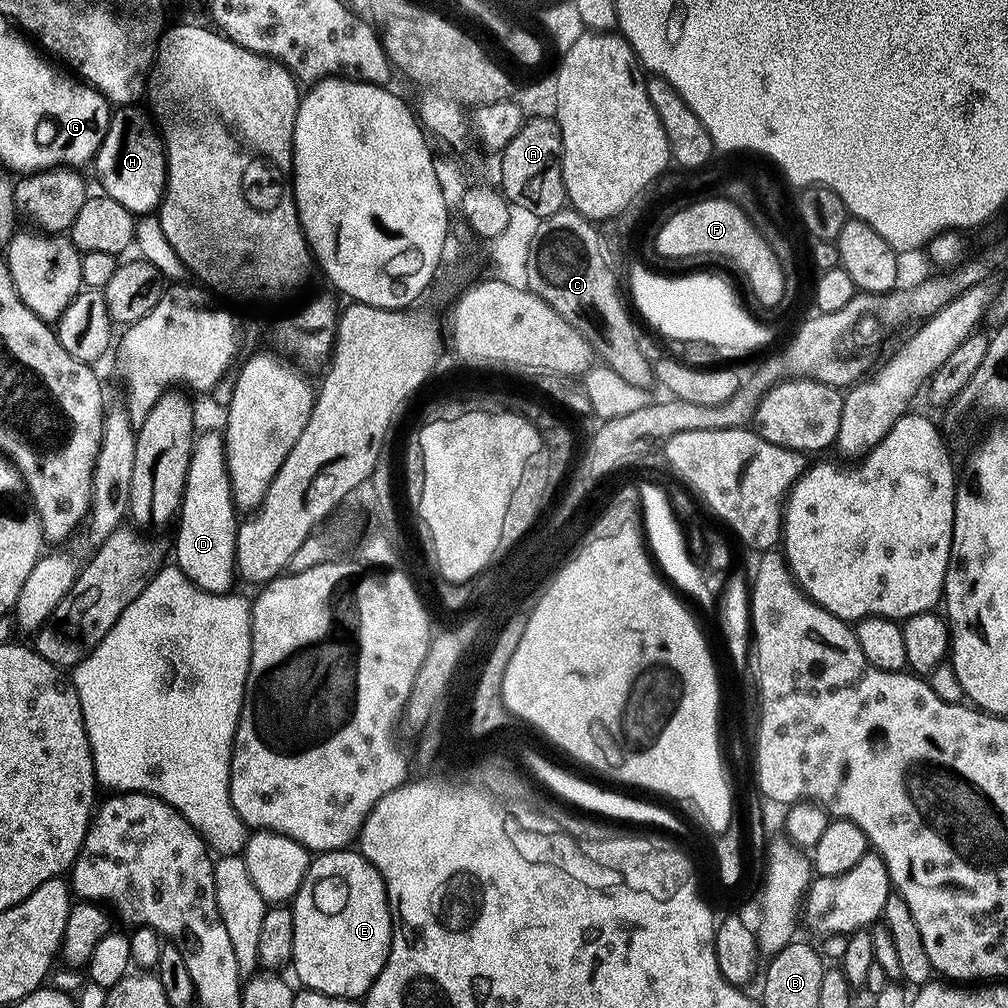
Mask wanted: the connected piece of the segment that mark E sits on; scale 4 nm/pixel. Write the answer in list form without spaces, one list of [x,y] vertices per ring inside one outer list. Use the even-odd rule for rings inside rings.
[[[337,850],[334,852],[319,853],[319,855],[313,859],[312,864],[306,870],[306,878],[302,878],[302,886],[296,891],[296,895],[292,897],[290,901],[290,907],[292,909],[292,913],[294,914],[294,950],[292,951],[292,962],[290,968],[291,971],[296,971],[297,978],[300,979],[302,983],[304,983],[301,985],[303,985],[303,987],[309,992],[321,992],[327,996],[337,996],[343,1000],[356,1000],[357,998],[363,998],[367,996],[370,986],[378,978],[378,974],[382,970],[382,966],[388,960],[388,948],[392,945],[392,908],[388,905],[388,891],[386,890],[384,879],[382,878],[380,871],[378,871],[378,869],[376,869],[363,854],[356,850]]]

